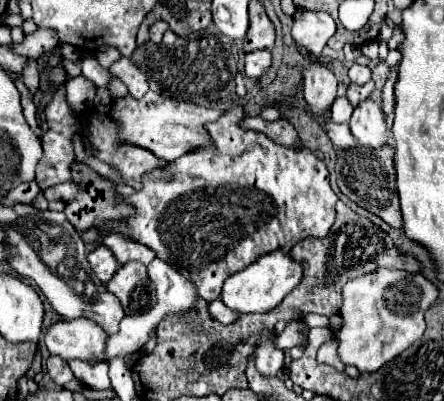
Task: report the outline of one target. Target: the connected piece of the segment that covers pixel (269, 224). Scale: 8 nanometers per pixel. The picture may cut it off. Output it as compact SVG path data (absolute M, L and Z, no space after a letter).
M234 105L220 119L204 125L212 145L196 147L172 163L146 173L142 177L142 187L124 199L124 203L134 207L134 215L112 223L98 221L88 231L80 233L82 241L86 245L96 243L102 235L102 227L134 239L150 247L158 259L166 261L186 279L190 279L196 285L196 295L210 303L220 297L226 277L242 271L258 257L278 249L288 253L306 237L326 237L334 223L334 205L338 201L338 195L330 187L326 165L306 147L290 149L274 143L262 133L242 129L240 123L244 117L244 109Z

